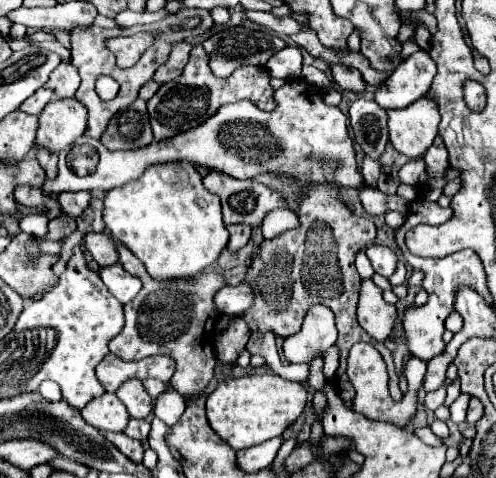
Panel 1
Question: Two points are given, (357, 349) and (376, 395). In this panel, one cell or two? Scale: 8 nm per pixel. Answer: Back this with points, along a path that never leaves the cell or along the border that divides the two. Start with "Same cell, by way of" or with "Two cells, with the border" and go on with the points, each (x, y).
Same cell, by way of (363, 360), (377, 365)

